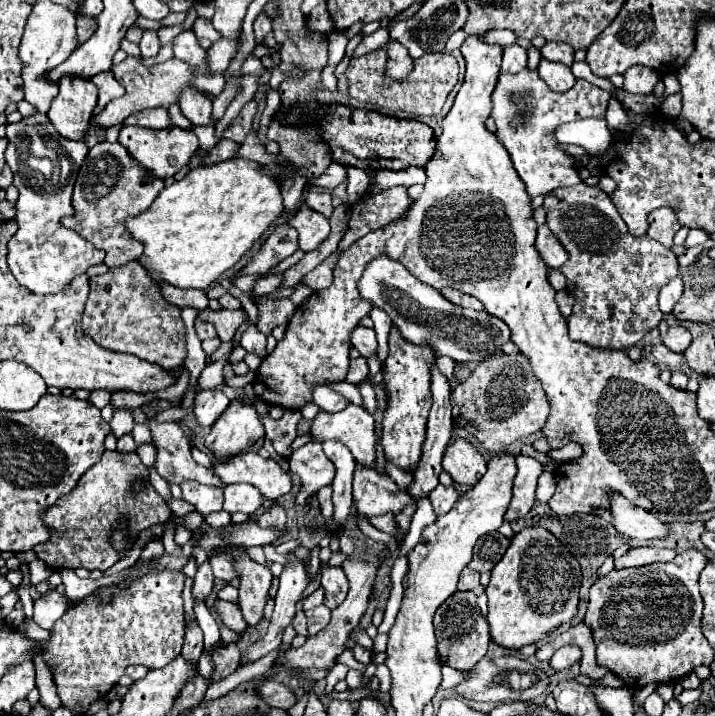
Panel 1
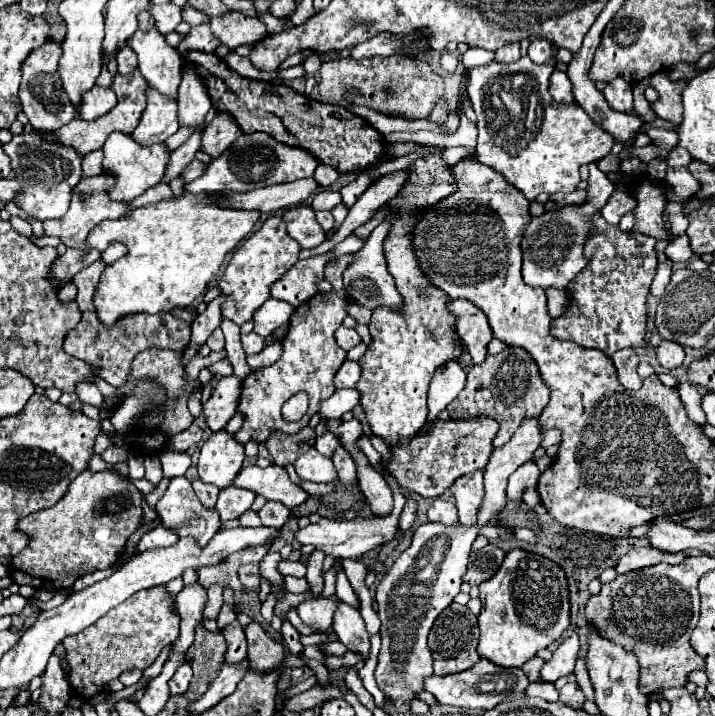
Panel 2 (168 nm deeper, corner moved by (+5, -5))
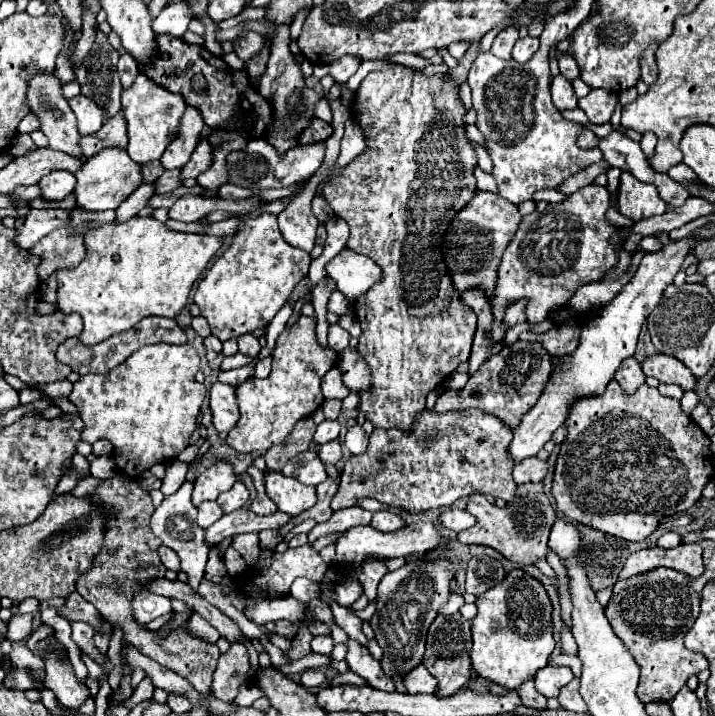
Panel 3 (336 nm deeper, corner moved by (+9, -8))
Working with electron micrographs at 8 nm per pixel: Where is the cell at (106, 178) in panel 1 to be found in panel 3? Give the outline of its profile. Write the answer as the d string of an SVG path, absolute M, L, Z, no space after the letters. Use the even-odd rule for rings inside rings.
M32 209L24 219L24 225L16 229L14 243L22 249L30 249L50 231L68 225L70 225L70 213L64 209Z

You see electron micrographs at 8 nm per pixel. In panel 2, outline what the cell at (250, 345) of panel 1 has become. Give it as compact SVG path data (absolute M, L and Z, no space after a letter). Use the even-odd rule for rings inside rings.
M250 332L246 336L242 336L242 346L246 354L258 354L264 348L264 338L258 336L256 332Z

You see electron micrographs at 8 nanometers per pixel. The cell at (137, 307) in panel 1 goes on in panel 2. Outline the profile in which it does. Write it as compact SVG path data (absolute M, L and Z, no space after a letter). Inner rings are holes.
M96 260L94 264L82 268L74 276L74 284L78 286L76 302L82 310L82 320L74 330L68 332L64 340L64 350L100 370L100 378L110 382L112 386L120 388L126 386L130 376L132 360L138 352L148 348L160 348L160 350L178 350L182 352L190 340L190 324L184 320L174 318L172 314L128 314L126 318L120 318L114 326L106 326L96 318L94 310L94 290L98 286L98 278L102 276L102 260Z

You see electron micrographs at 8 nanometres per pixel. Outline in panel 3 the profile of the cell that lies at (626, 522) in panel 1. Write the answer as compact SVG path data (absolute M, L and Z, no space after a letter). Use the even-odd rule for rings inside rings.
M674 531L664 533L664 535L656 541L656 545L658 545L658 547L662 547L662 549L674 549L674 547L678 547L678 545L680 545L680 535L678 535L678 533L674 533Z

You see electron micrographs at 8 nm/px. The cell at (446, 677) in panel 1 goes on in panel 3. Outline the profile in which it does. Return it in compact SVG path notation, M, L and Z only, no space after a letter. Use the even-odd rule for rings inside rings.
M348 639L348 655L346 655L346 663L348 667L358 673L360 677L366 679L366 683L374 689L380 691L394 691L394 683L390 677L386 677L386 673L382 673L380 663L368 653L366 647L358 645L356 641Z

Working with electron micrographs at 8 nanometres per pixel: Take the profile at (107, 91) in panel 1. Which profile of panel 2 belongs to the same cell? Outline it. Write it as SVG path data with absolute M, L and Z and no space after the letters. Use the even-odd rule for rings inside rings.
M94 86L82 96L82 108L80 108L80 118L84 120L94 120L106 112L110 112L116 106L116 94L112 88L102 88Z

